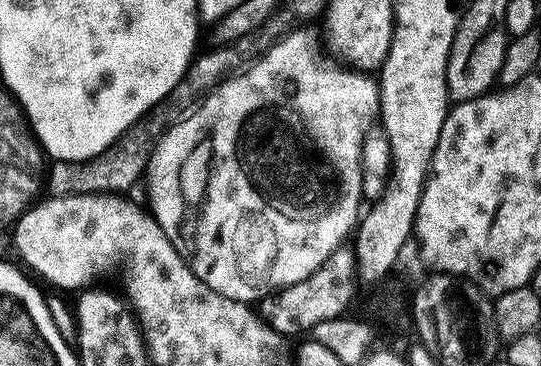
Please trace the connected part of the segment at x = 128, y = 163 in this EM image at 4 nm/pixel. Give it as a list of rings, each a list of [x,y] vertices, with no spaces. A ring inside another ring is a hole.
[[[220,47],[212,50],[214,52],[210,55],[195,56],[186,74],[176,83],[174,92],[158,102],[135,125],[125,129],[103,153],[97,153],[86,161],[54,161],[51,169],[50,166],[48,169],[48,185],[50,181],[51,189],[49,192],[56,197],[73,197],[75,193],[122,195],[130,191],[126,189],[143,180],[146,164],[149,163],[155,145],[166,134],[166,130],[184,123],[189,113],[200,111],[200,107],[206,102],[206,94],[211,93],[227,74],[239,68],[237,65],[242,61],[242,53],[238,49],[241,48]]]

